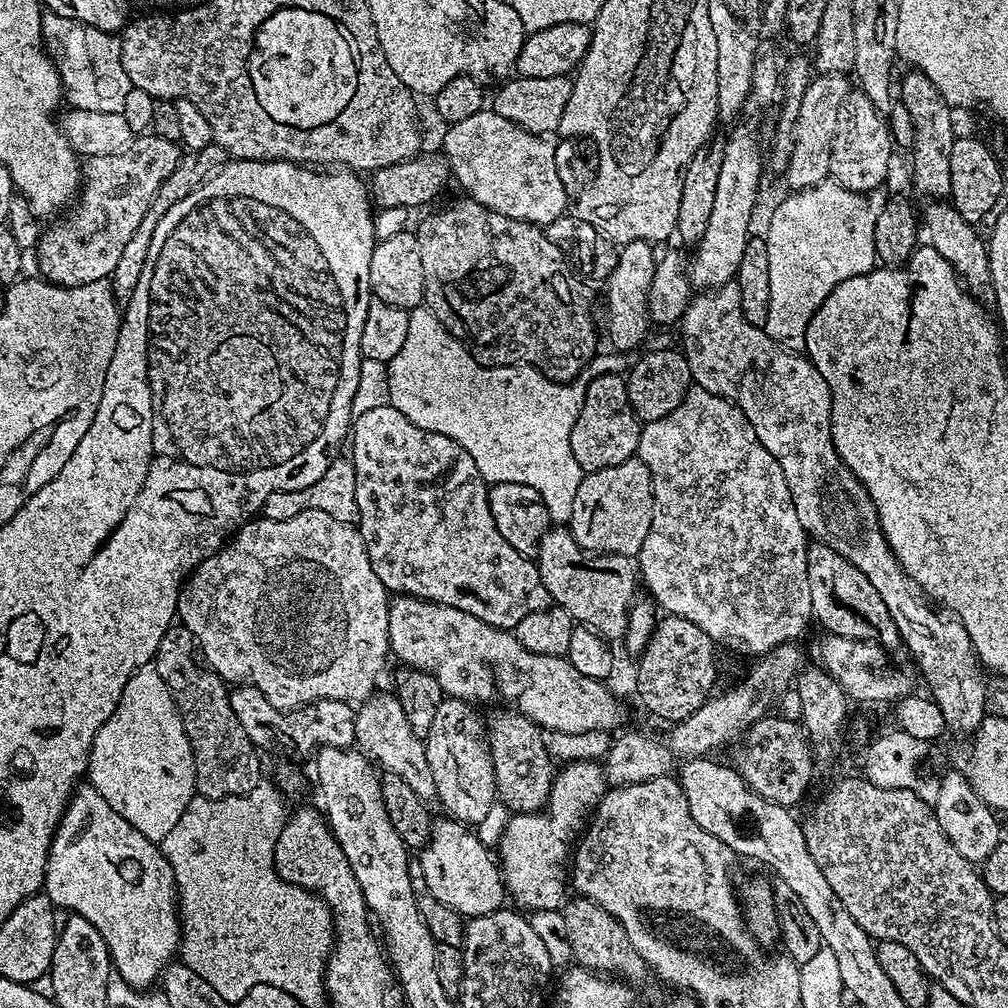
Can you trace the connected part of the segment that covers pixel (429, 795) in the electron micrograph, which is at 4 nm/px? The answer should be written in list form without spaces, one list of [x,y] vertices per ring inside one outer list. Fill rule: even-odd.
[[[375,693],[363,701],[355,713],[355,747],[385,771],[398,774],[425,802],[431,801],[436,795],[436,787],[430,762],[426,762],[424,740],[410,730],[406,710],[402,710],[402,702],[398,702],[395,693]]]

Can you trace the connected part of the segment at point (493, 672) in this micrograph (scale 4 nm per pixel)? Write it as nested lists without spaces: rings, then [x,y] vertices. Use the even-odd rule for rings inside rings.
[[[397,595],[388,606],[388,647],[393,657],[400,659],[401,665],[409,668],[417,668],[426,674],[430,674],[438,682],[438,686],[444,691],[445,697],[453,700],[466,700],[469,702],[477,702],[476,700],[501,700],[501,705],[514,706],[515,711],[521,716],[534,724],[539,724],[541,729],[552,732],[565,732],[568,736],[580,736],[583,732],[608,732],[611,728],[616,728],[624,720],[624,708],[604,689],[605,685],[601,681],[594,678],[586,678],[586,674],[581,674],[579,670],[574,670],[574,666],[563,656],[543,656],[542,654],[534,654],[530,650],[526,650],[526,646],[522,646],[522,642],[518,642],[515,631],[506,628],[495,628],[486,622],[482,622],[478,618],[474,618],[472,614],[466,614],[457,608],[451,608],[445,604],[435,604],[429,600],[420,600],[417,596]]]

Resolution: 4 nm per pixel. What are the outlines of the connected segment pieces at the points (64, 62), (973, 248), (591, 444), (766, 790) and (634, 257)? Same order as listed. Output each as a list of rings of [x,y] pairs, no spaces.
[[[45,11],[40,18],[40,36],[44,40],[44,51],[51,58],[58,70],[63,91],[73,109],[80,111],[112,111],[122,112],[126,94],[133,88],[130,78],[126,78],[126,70],[122,70],[120,57],[120,41],[113,33],[103,32],[88,24],[77,24],[70,18],[62,18],[56,12]]]
[[[940,198],[925,204],[928,205],[924,208],[924,216],[922,212],[922,232],[923,235],[924,232],[928,235],[927,243],[934,250],[938,250],[938,254],[942,254],[942,258],[946,258],[946,262],[950,262],[950,266],[956,271],[957,280],[964,285],[973,300],[984,306],[991,305],[995,301],[996,295],[992,289],[985,237],[976,233],[977,225],[962,218],[953,204]]]
[[[620,374],[593,375],[588,380],[582,410],[570,430],[570,450],[585,473],[606,470],[637,455],[641,427],[641,420],[630,406],[625,377]]]
[[[765,714],[747,730],[743,740],[744,749],[734,761],[740,777],[762,798],[783,808],[795,809],[795,804],[808,792],[814,767],[813,750],[803,727],[795,719],[783,720],[780,716]]]
[[[630,240],[619,249],[616,257],[614,270],[608,276],[604,288],[604,328],[608,331],[608,340],[613,344],[615,351],[620,354],[632,354],[632,351],[648,336],[650,327],[648,311],[648,295],[650,294],[651,282],[654,281],[654,272],[657,263],[657,253],[653,245],[647,240]]]

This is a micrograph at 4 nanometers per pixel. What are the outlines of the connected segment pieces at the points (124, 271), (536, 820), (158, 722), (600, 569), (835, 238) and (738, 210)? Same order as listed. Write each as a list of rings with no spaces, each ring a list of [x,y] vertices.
[[[215,142],[210,146],[202,146],[202,150],[188,150],[181,155],[178,166],[174,166],[174,174],[170,174],[170,178],[166,178],[158,186],[158,194],[154,194],[154,202],[150,202],[142,222],[138,222],[138,227],[134,229],[134,235],[130,237],[130,242],[126,242],[126,246],[118,258],[118,266],[114,266],[110,283],[112,293],[116,296],[117,305],[126,306],[130,302],[130,298],[138,286],[138,278],[142,278],[142,266],[146,266],[146,254],[150,250],[150,238],[154,238],[154,226],[158,226],[158,222],[162,222],[162,214],[166,214],[166,210],[170,210],[170,206],[174,206],[174,202],[182,202],[182,198],[186,198],[186,194],[194,194],[194,190],[198,190],[198,186],[205,184],[213,172],[219,172],[229,159],[225,148],[218,146]]]
[[[576,760],[573,764],[566,765],[561,772],[559,769],[558,776],[559,779],[552,786],[552,795],[548,797],[546,811],[543,814],[525,812],[509,815],[508,825],[498,845],[498,851],[500,851],[500,856],[498,852],[498,863],[504,877],[504,887],[511,903],[513,900],[517,904],[513,905],[520,910],[529,908],[532,912],[552,912],[556,907],[557,911],[565,903],[566,865],[570,860],[570,844],[568,848],[567,840],[571,838],[572,831],[579,826],[580,819],[584,816],[583,810],[572,800],[584,800],[588,810],[592,810],[600,803],[606,791],[604,769],[597,761],[595,764],[592,760]]]
[[[154,666],[132,675],[114,714],[94,734],[86,780],[110,802],[110,810],[118,810],[148,840],[164,840],[186,814],[186,806],[197,795],[194,754],[178,706]]]
[[[552,526],[540,540],[538,567],[549,601],[566,609],[577,625],[594,629],[609,642],[623,641],[628,611],[638,596],[638,564],[633,557],[589,554],[567,527]]]
[[[825,182],[815,188],[793,191],[773,210],[766,233],[770,254],[770,310],[763,329],[789,352],[805,351],[804,339],[812,315],[839,284],[877,267],[874,230],[881,205],[868,199],[872,198],[851,192],[835,182]]]
[[[748,120],[745,124],[737,123],[733,130],[732,134],[729,136],[728,140],[725,139],[723,141],[724,146],[724,157],[722,158],[722,171],[718,173],[718,191],[714,197],[714,207],[712,207],[712,211],[710,213],[710,223],[706,226],[706,234],[702,234],[702,238],[700,239],[700,243],[695,245],[694,252],[696,252],[696,257],[691,257],[690,260],[690,275],[691,275],[691,287],[696,290],[715,290],[722,287],[726,283],[730,283],[735,281],[736,279],[736,271],[738,270],[738,266],[742,262],[742,254],[746,254],[746,246],[748,245],[750,239],[750,233],[748,233],[748,223],[752,220],[752,211],[756,208],[756,191],[760,188],[760,171],[765,171],[766,164],[762,159],[762,152],[760,156],[760,132],[756,129],[756,124],[752,120]]]

